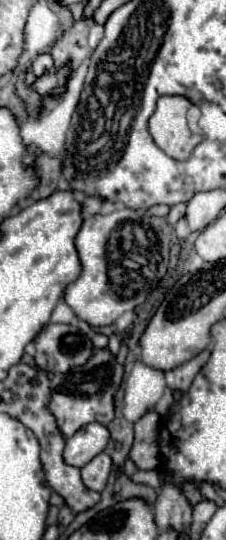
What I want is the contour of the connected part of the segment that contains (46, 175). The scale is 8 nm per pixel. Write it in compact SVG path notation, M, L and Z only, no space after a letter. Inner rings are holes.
M39 154L37 160L35 160L35 170L37 170L39 186L31 192L29 200L43 200L43 198L49 198L49 196L53 194L53 190L55 190L57 180L61 178L61 162Z

